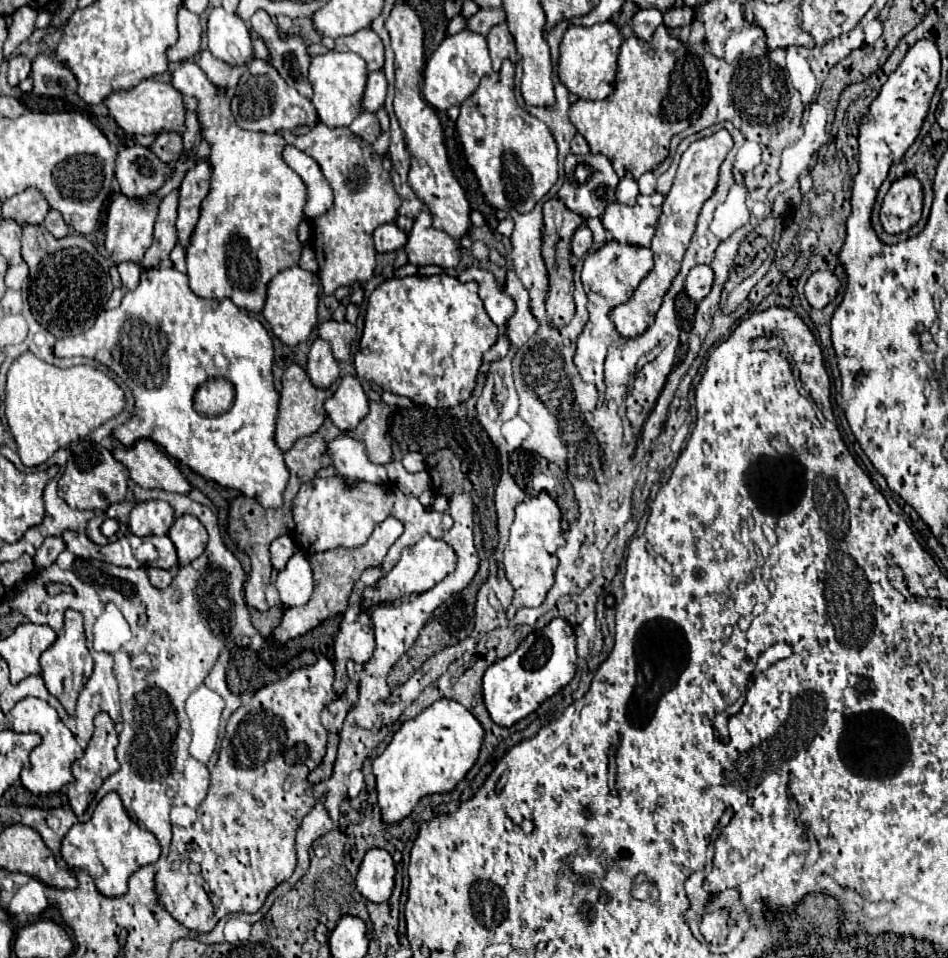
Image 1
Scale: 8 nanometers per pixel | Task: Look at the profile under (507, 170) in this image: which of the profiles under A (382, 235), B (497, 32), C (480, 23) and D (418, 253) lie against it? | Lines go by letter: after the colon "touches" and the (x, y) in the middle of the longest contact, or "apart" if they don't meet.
A: apart
B: touches (502, 61)
C: apart
D: apart

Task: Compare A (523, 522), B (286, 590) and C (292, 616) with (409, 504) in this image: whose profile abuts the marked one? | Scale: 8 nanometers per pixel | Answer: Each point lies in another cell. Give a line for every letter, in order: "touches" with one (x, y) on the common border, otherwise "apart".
A: apart
B: touches (304, 553)
C: touches (367, 538)

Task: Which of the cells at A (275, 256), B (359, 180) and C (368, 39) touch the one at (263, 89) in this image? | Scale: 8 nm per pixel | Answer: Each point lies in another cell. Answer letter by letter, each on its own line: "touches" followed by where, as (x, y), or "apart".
A: touches (242, 127)
B: touches (286, 129)
C: apart

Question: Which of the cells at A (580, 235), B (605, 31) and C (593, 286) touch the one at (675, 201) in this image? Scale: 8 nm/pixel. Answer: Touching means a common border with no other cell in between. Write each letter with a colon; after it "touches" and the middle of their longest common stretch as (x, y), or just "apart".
A: apart
B: apart
C: touches (633, 290)

